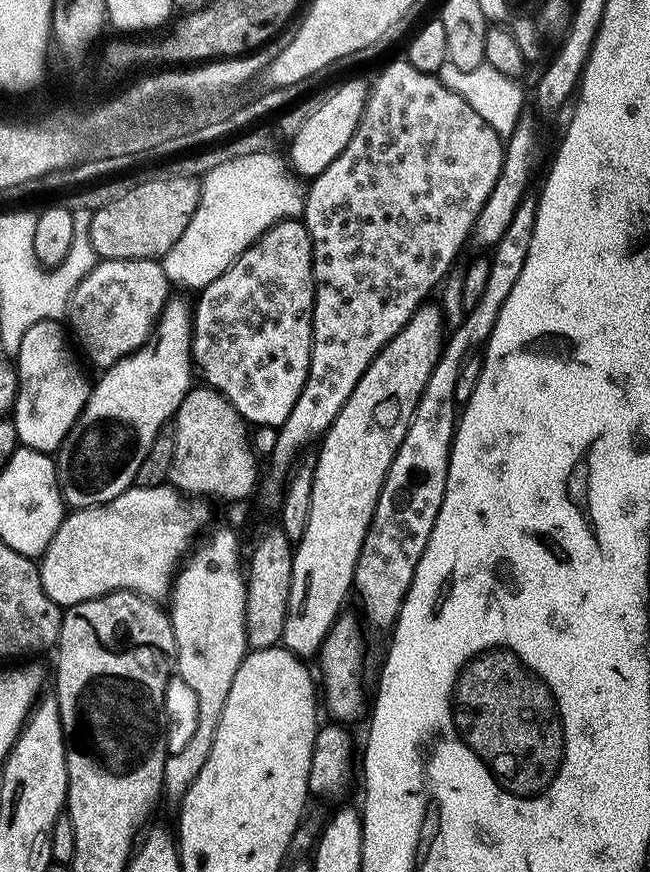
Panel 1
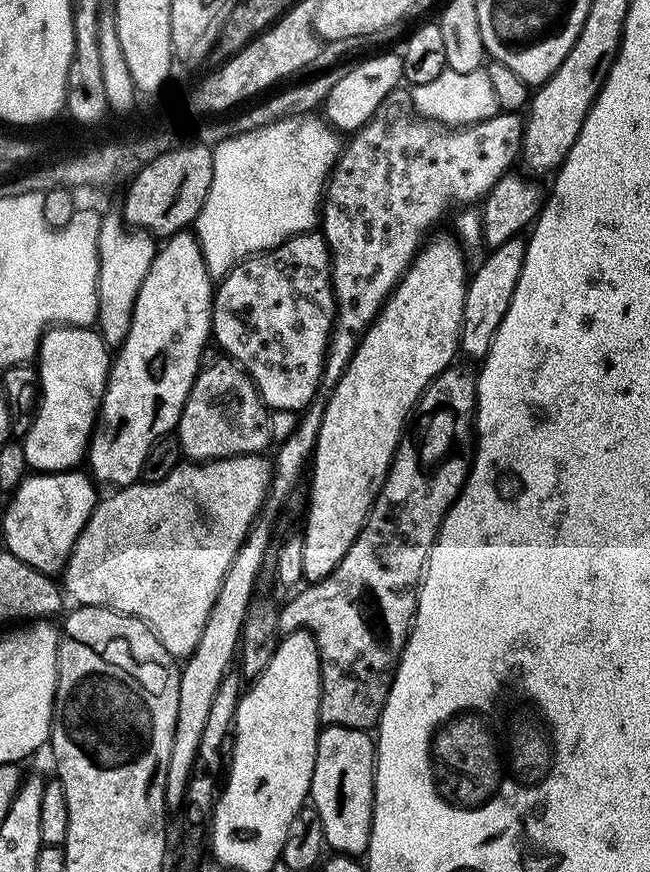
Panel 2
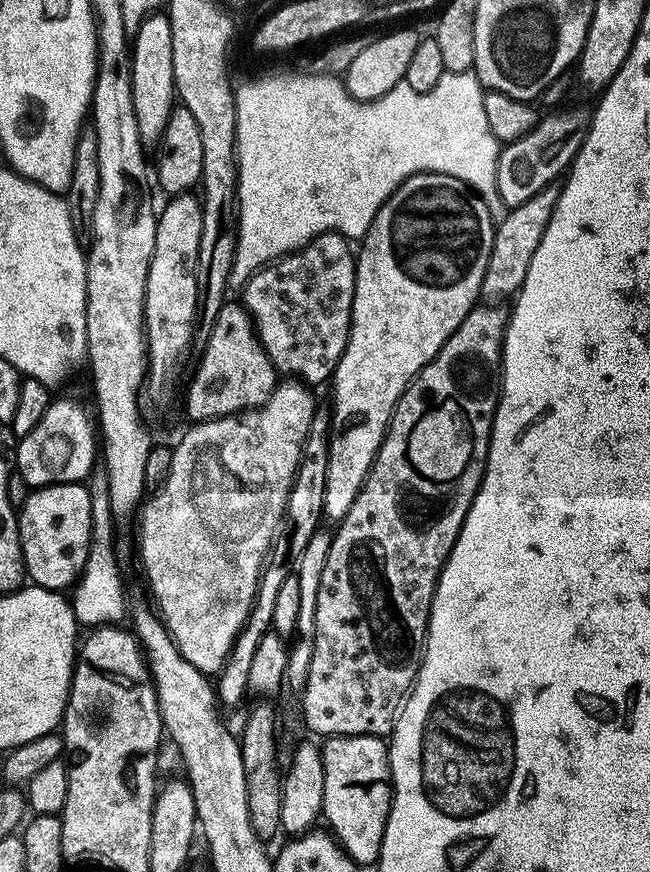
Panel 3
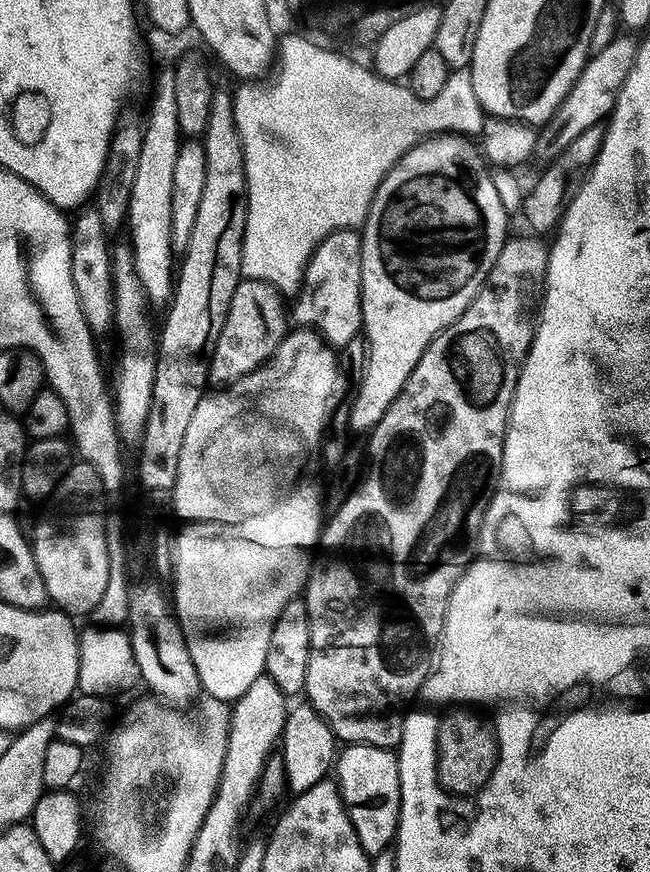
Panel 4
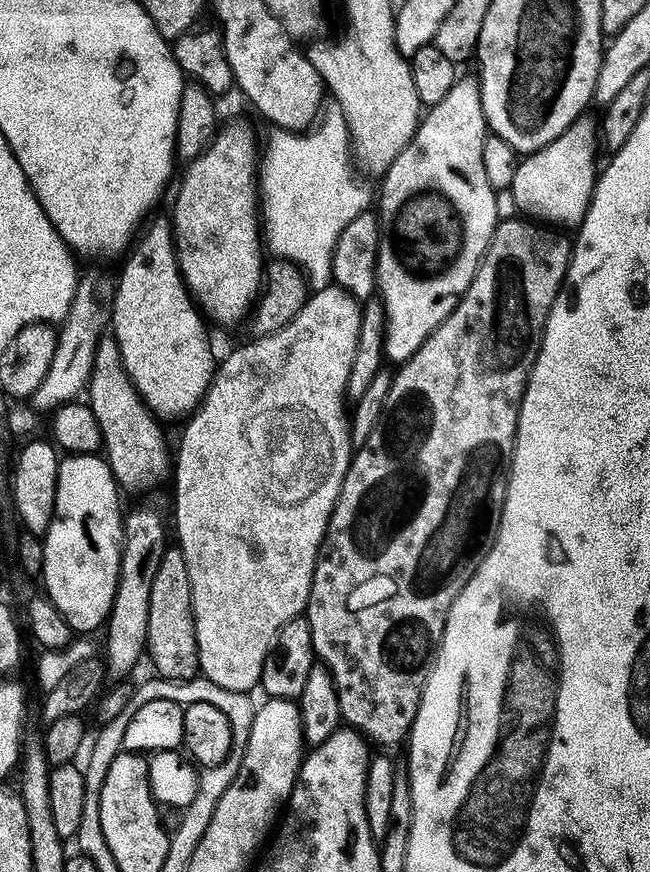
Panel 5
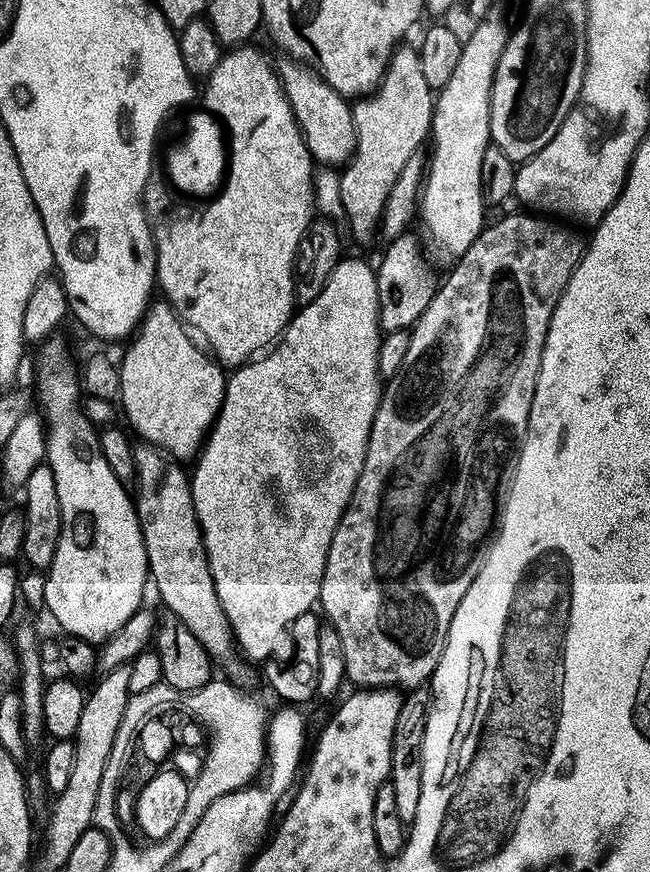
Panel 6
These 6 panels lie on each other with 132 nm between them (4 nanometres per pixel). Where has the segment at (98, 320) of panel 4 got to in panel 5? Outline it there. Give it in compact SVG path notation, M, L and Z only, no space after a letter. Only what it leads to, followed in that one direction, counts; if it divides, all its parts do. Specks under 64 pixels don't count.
M101 335L96 344L94 362L91 366L91 374L86 389L86 400L98 421L102 432L103 451L105 460L111 468L112 476L117 485L125 492L142 492L149 488L150 484L158 483L170 470L170 450L168 452L163 440L164 434L159 426L161 424L145 406L144 401L136 392L136 387L130 382L125 367L121 362L121 351L114 336Z

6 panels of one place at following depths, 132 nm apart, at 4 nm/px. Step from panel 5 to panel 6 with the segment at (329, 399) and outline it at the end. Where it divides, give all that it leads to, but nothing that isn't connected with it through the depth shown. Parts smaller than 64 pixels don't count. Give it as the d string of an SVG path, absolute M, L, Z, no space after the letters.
M352 256L341 258L334 266L334 270L330 274L330 278L326 282L326 286L322 290L322 294L318 294L318 298L314 298L314 302L303 305L293 315L292 319L288 321L287 328L284 329L282 335L275 341L274 347L271 350L265 351L259 358L253 358L247 364L241 364L235 369L236 372L227 377L224 386L224 401L220 407L220 412L216 416L215 422L212 424L212 430L208 433L198 455L195 457L194 465L196 469L190 472L190 479L193 494L193 506L197 514L197 520L200 523L201 536L204 539L205 554L208 559L210 574L213 576L214 589L217 590L218 602L221 603L222 610L225 611L225 616L229 620L229 626L232 628L232 633L235 636L235 646L249 661L257 662L256 660L264 660L272 652L272 647L280 640L280 635L287 633L291 629L292 624L303 612L313 611L314 605L320 598L320 583L322 582L322 574L326 566L326 554L330 550L330 538L334 538L334 530L338 526L338 522L342 518L344 508L350 502L354 486L358 482L358 474L362 470L362 462L366 458L366 446L370 438L370 430L374 422L374 414L380 405L380 398L382 395L382 377L380 374L380 367L378 366L378 350L380 349L380 342L382 333L380 330L380 319L378 318L378 286L376 285L376 273L373 265L367 264L364 260L359 260L358 257Z

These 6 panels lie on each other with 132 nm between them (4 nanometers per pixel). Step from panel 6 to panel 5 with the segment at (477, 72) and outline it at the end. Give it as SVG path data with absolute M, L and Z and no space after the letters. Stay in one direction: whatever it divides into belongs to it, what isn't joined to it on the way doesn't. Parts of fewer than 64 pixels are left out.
M461 75L450 90L450 94L446 94L446 98L442 98L442 102L431 105L427 109L426 115L416 127L416 133L412 135L411 142L404 147L402 154L398 154L398 158L394 158L390 170L385 172L379 181L379 184L381 183L380 192L378 188L380 241L378 242L378 258L376 259L376 286L378 298L384 304L384 354L389 361L403 362L411 358L418 350L418 346L422 346L424 339L456 309L458 302L466 294L466 290L478 270L484 251L488 248L488 243L492 240L492 235L498 223L495 214L495 198L498 192L497 189L490 186L490 182L486 182L486 170L482 166L482 142L485 135L486 125L482 102L480 101L479 79L475 75Z

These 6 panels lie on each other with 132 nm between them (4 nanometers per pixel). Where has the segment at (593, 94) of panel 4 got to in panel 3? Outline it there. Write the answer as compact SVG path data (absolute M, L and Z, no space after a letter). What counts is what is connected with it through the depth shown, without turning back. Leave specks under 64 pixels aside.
M568 108L565 112L562 111L556 110L546 115L548 117L545 120L543 117L536 128L530 130L530 134L501 147L496 181L498 194L509 209L524 205L541 190L556 182L556 179L559 181L562 173L575 160L576 153L584 145L584 135L588 133L590 123L589 109Z

